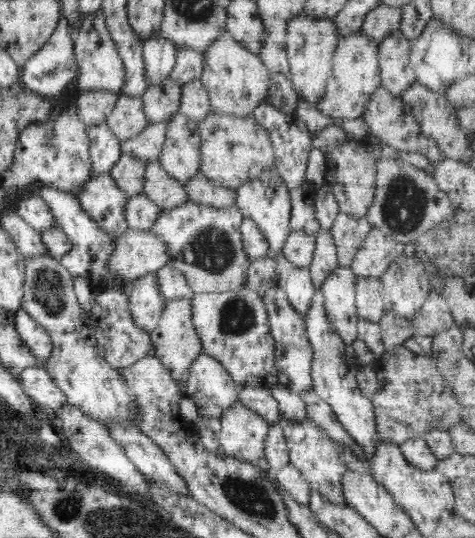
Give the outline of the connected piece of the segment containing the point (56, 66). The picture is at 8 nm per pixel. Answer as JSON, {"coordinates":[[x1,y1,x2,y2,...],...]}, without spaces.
{"coordinates":[[64,16,60,17,58,26,49,41,28,58,20,69,20,81,26,88,51,99,58,96,62,90,66,90,66,86,77,77,73,40,68,33,68,22]]}

